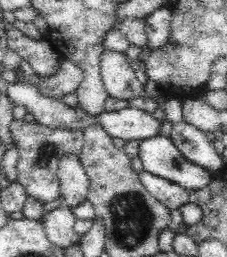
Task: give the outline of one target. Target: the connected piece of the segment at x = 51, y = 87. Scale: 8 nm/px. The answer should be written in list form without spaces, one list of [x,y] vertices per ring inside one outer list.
[[[62,57],[56,64],[56,73],[46,77],[44,86],[39,91],[44,96],[62,100],[64,94],[76,92],[83,80],[84,71],[73,60]]]

